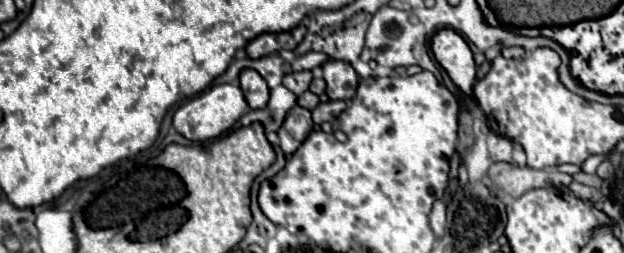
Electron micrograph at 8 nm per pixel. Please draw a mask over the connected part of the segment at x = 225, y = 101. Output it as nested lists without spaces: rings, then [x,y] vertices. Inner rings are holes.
[[[216,84],[174,112],[174,128],[188,140],[210,140],[232,128],[234,122],[240,120],[248,110],[250,106],[236,84]]]

